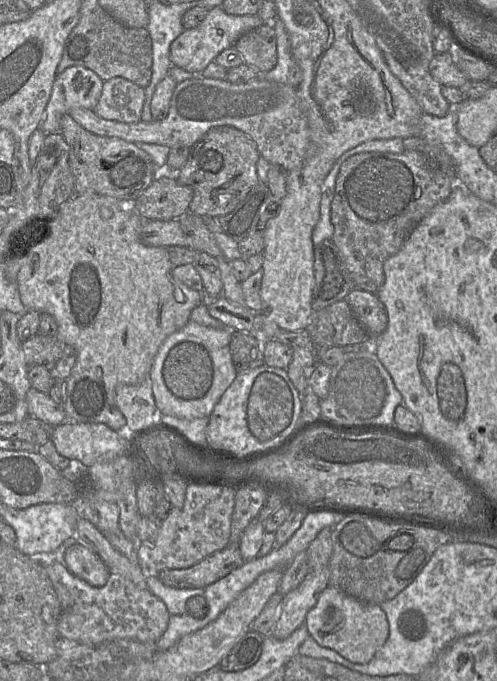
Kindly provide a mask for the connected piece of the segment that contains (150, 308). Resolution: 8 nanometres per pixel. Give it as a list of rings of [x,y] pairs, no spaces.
[[[98,194],[73,195],[60,206],[57,213],[53,216],[54,218],[50,226],[47,227],[49,230],[47,237],[39,241],[39,244],[24,256],[24,264],[17,276],[20,299],[27,311],[37,311],[52,315],[58,325],[58,338],[65,345],[72,346],[77,351],[75,365],[66,380],[67,396],[64,402],[66,421],[102,423],[116,432],[126,432],[126,419],[115,401],[116,387],[118,385],[136,385],[144,381],[146,377],[150,377],[149,374],[153,360],[164,340],[169,335],[182,329],[191,320],[191,312],[195,307],[208,302],[204,293],[190,289],[174,277],[174,266],[170,260],[168,248],[147,246],[141,242],[139,234],[143,219],[131,204],[133,203],[121,202]]]

